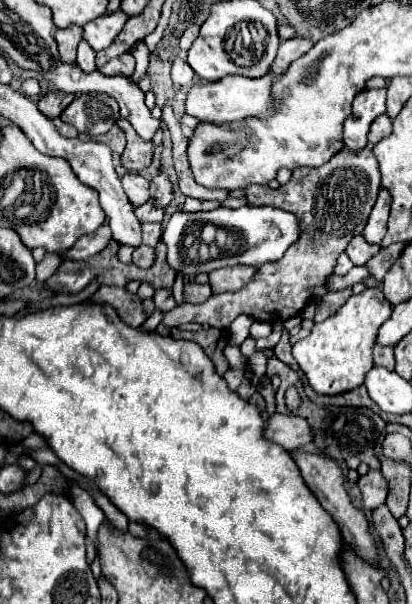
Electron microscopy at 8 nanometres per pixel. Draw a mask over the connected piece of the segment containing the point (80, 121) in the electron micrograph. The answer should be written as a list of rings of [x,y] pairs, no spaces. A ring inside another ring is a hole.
[[[78,94],[72,104],[60,114],[66,124],[90,136],[106,134],[118,118],[118,102],[108,94]]]

